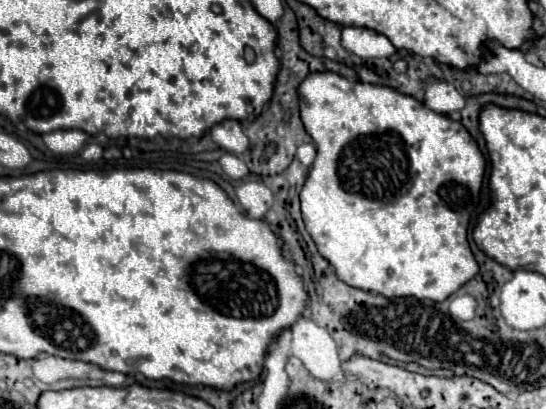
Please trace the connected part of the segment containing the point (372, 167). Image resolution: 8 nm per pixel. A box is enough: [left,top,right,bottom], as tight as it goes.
[300,72,486,302]

